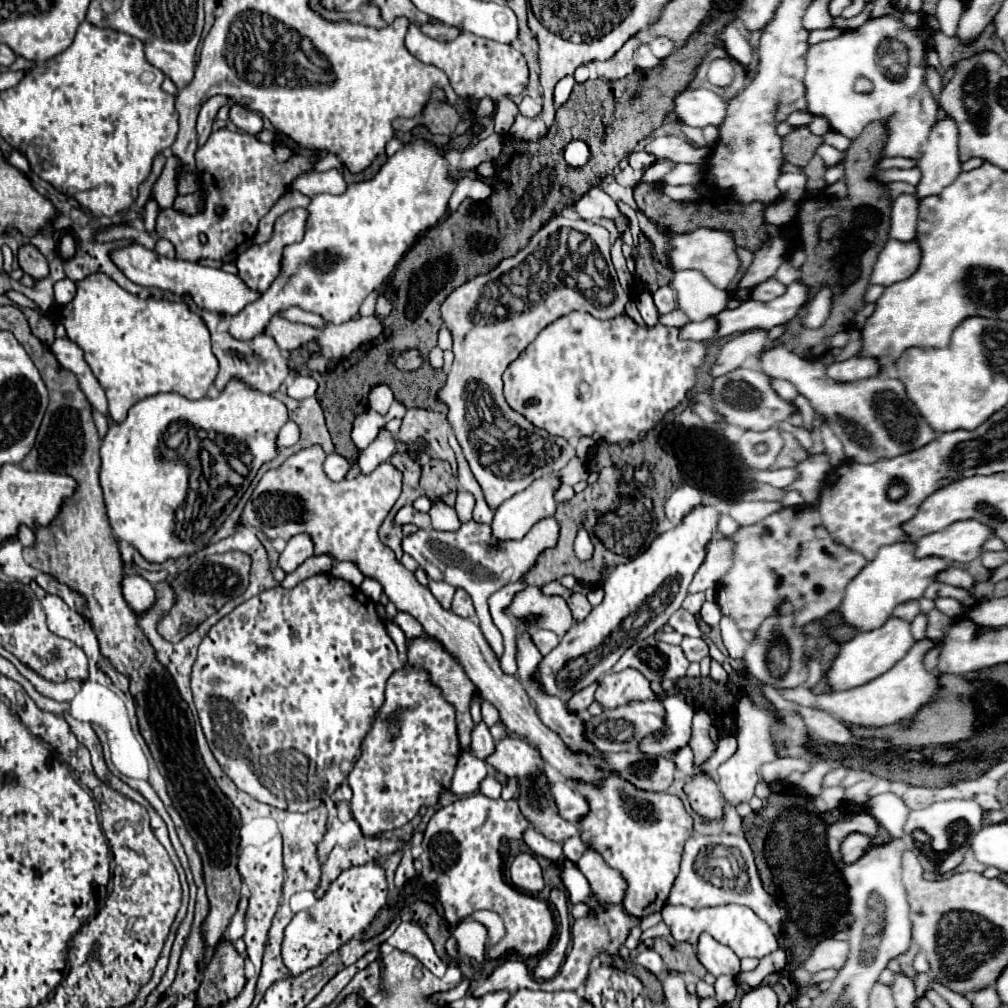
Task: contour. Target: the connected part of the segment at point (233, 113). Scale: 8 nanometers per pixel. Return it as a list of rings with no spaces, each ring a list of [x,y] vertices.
[[[230,102],[230,120],[244,132],[248,134],[258,134],[264,126],[262,126],[262,118],[246,108],[242,108],[236,102]]]

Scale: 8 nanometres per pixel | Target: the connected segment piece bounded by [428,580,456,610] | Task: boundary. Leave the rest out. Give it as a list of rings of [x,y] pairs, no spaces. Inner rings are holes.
[[[434,580],[428,584],[428,588],[430,588],[430,592],[434,594],[434,598],[440,602],[440,606],[448,610],[456,588],[454,588],[454,586],[450,586],[450,584],[446,584],[446,582],[434,582]]]

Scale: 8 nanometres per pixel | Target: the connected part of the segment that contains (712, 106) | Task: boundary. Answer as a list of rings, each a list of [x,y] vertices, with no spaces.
[[[704,88],[682,90],[674,98],[674,104],[676,104],[674,114],[684,124],[696,126],[696,128],[706,128],[708,124],[720,128],[724,124],[726,110],[728,110],[728,102],[724,98]]]

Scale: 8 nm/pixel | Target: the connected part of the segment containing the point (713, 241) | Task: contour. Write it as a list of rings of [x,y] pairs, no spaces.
[[[698,228],[690,234],[676,234],[676,236],[672,236],[672,240],[674,240],[674,250],[672,250],[672,268],[674,270],[686,270],[686,268],[700,270],[720,290],[726,290],[732,284],[736,270],[740,266],[740,260],[734,252],[736,246],[734,246],[734,240],[730,234],[708,230],[708,228]]]

